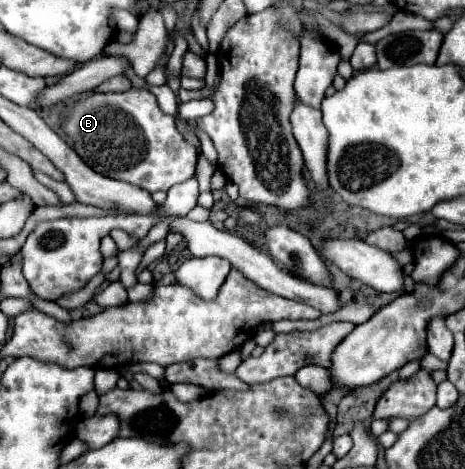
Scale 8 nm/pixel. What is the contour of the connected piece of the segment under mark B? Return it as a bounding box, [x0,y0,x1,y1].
[60,89,198,193]

